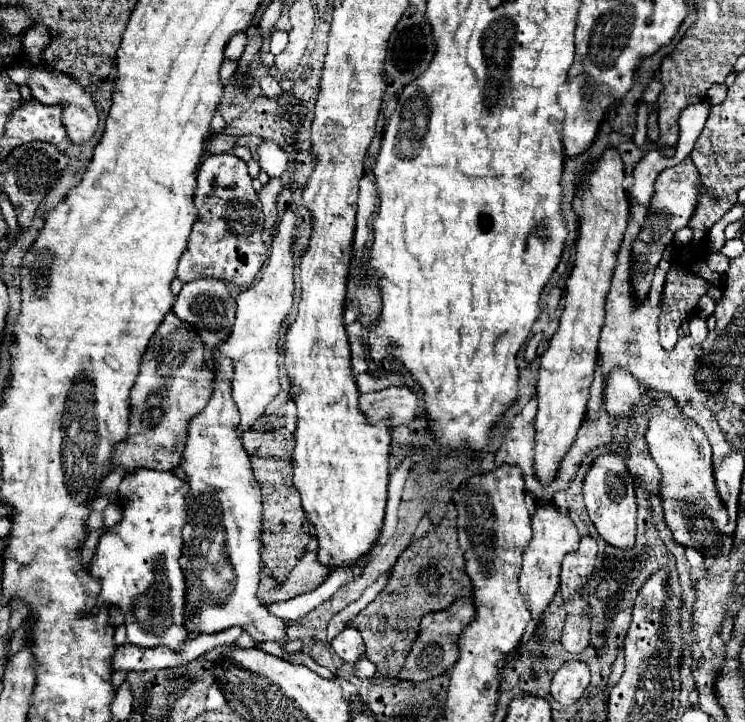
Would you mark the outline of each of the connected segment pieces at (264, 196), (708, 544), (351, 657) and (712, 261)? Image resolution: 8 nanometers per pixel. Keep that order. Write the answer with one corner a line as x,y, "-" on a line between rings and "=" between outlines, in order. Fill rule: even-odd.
271,179
271,181
261,189
261,193
259,193
261,205
263,205
263,213
269,217
269,219
265,219
265,221
267,221
269,225
275,223
275,215
277,215
277,209
275,209
275,197
281,193
281,189
283,189
281,179
=
613,369
605,379
605,389
605,409
613,419
619,421
643,413
649,417
645,443
661,473
659,499
663,503
665,525
671,531
673,541
685,547
693,547
705,557
717,555
723,547
723,541
727,539
723,529
729,521
729,515
715,487
711,445
705,431
693,419
687,419
681,413
673,397
645,389
627,369
=
345,627
333,641
333,651
347,663
355,663
365,655
365,643
355,627
=
711,253
706,263
717,273
727,273
727,269
729,269
729,259
723,253

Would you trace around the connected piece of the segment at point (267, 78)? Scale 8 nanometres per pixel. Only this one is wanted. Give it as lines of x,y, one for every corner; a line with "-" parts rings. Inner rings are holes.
271,73
263,75
263,77
259,79
259,85
261,85
261,89
263,89
263,93
265,93
267,97
279,97
279,95
283,93
283,89
279,87
279,81
277,81

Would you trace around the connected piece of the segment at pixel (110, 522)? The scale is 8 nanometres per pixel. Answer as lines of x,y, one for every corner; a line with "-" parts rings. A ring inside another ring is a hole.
109,505
109,507
105,509
105,525
107,525
107,527
117,525
117,523
121,521
121,517
123,517
123,511
121,511
119,505

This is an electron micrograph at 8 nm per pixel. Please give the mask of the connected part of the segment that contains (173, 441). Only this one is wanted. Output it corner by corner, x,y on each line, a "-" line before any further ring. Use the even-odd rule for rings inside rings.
167,313
141,361
141,371
131,389
131,427
129,439
113,451
113,467
137,469
149,467
155,471
173,471
183,455
185,427
197,415
211,395
211,375
205,373
205,349
193,327
181,323
173,313

